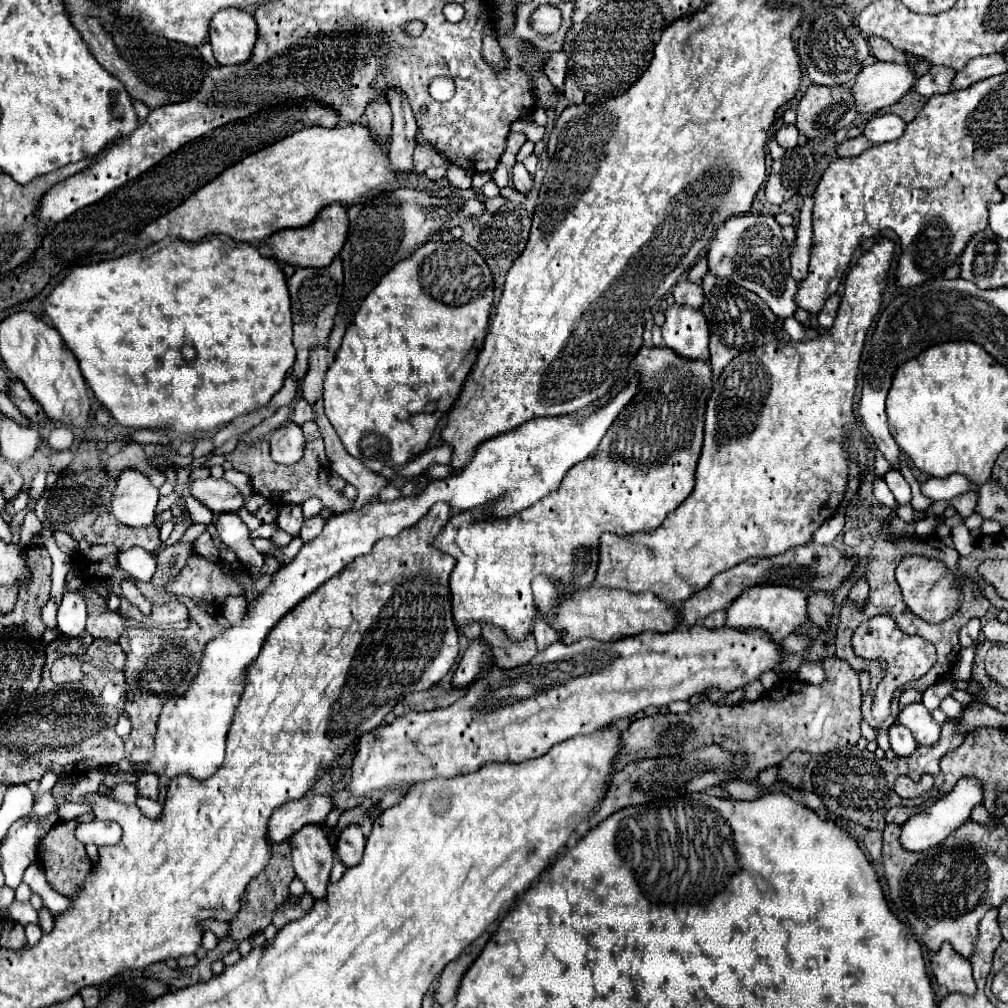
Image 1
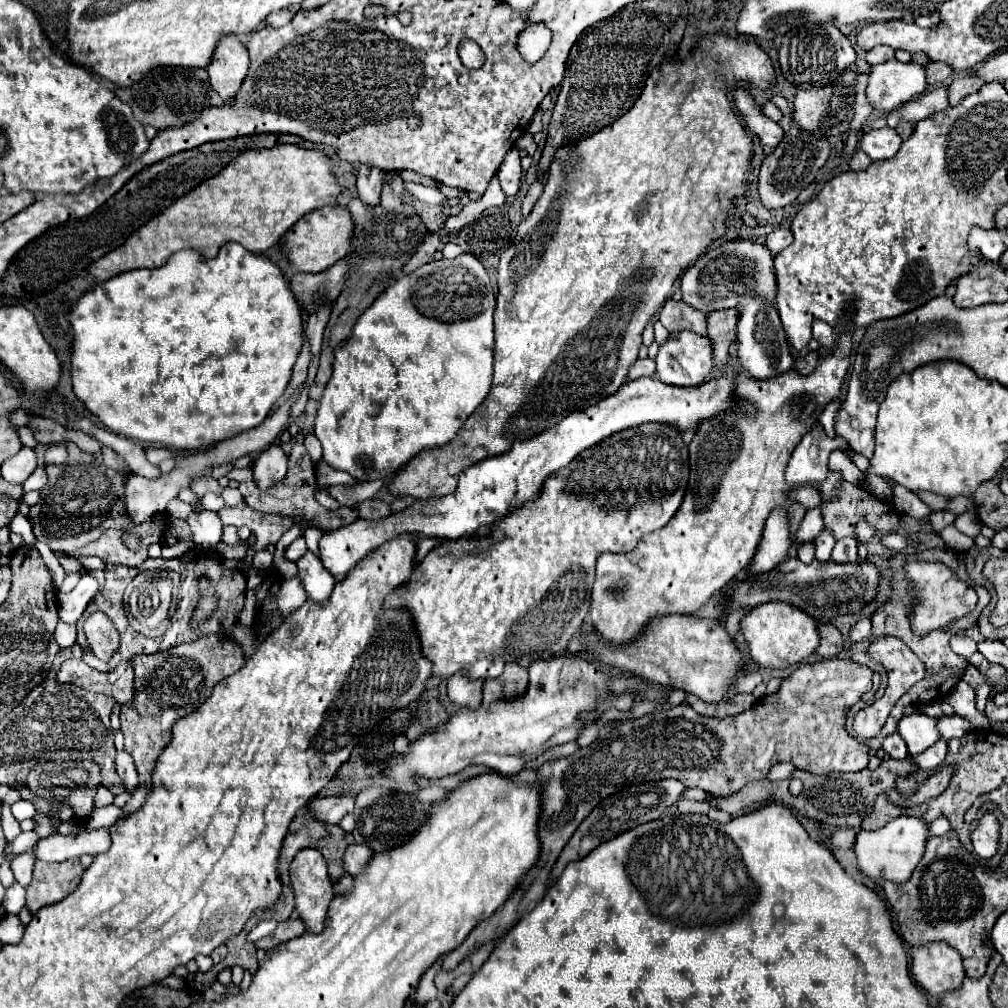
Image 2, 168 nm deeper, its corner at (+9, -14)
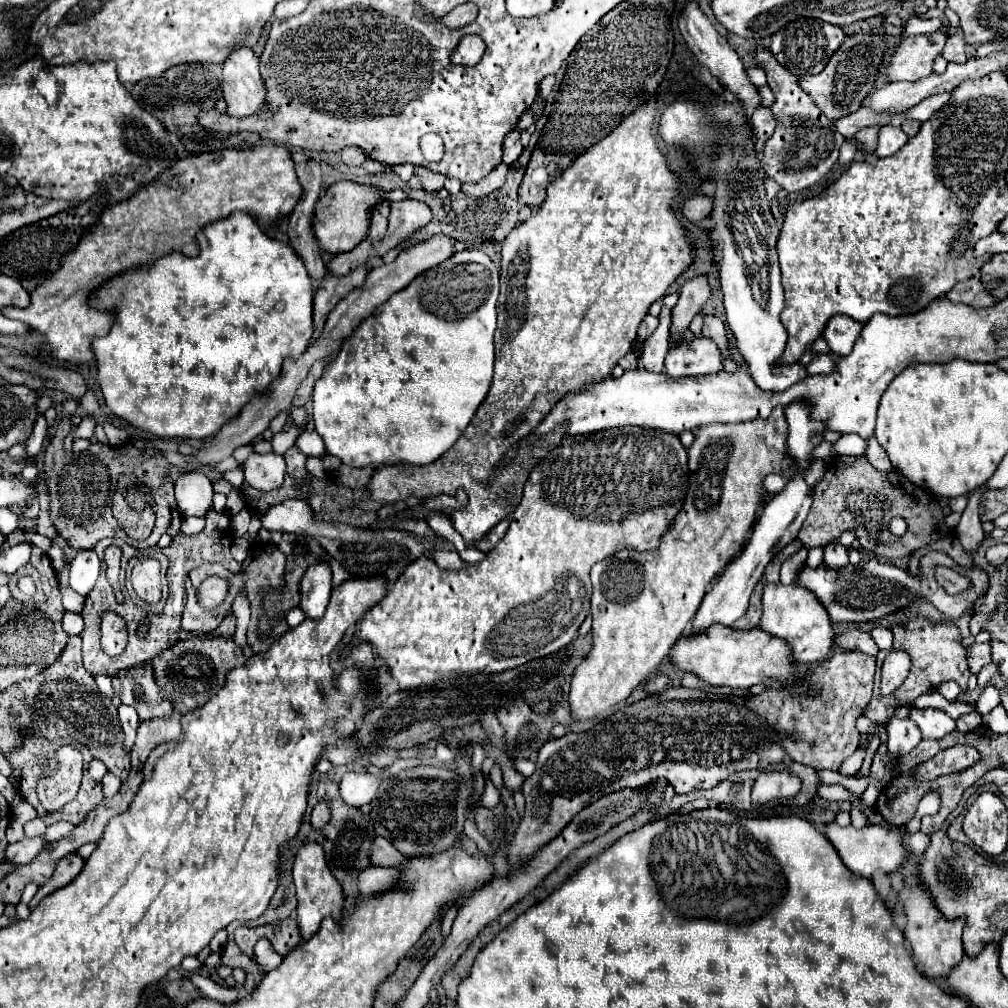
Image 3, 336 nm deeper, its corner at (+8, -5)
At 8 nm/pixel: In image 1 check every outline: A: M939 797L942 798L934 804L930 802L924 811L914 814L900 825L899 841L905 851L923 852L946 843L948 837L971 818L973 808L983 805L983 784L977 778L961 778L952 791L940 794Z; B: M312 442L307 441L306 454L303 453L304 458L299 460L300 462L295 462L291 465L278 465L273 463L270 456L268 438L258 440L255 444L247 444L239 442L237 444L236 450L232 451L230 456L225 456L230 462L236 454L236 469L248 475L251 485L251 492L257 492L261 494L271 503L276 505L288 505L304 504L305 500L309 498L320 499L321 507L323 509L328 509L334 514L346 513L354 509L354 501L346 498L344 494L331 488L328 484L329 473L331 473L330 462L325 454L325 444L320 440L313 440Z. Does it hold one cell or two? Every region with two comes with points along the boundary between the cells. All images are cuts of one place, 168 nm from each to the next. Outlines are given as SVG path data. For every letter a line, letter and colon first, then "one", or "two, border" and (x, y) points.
A: one
B: one

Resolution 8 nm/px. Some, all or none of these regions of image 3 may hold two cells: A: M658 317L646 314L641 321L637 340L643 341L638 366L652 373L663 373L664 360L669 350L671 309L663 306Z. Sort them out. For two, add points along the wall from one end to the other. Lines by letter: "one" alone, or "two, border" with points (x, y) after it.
A: two, border (659, 316), (657, 326), (643, 342)

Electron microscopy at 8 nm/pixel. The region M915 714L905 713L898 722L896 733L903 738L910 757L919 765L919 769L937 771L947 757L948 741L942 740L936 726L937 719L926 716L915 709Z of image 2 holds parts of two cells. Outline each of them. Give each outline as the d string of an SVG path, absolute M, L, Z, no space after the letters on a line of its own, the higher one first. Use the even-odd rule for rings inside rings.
M915 709L915 714L905 713L898 722L896 733L903 738L910 757L918 756L930 748L941 735L936 726L937 719L926 716Z
M939 739L922 754L914 756L915 763L919 765L919 769L937 771L947 757L948 741Z

